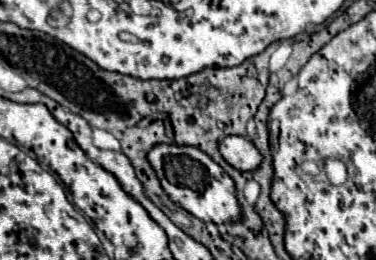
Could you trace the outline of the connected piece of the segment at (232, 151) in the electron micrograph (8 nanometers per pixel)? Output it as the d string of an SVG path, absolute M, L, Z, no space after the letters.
M226 136L220 142L220 152L228 164L244 172L256 170L262 164L262 154L258 152L258 148L242 136Z

